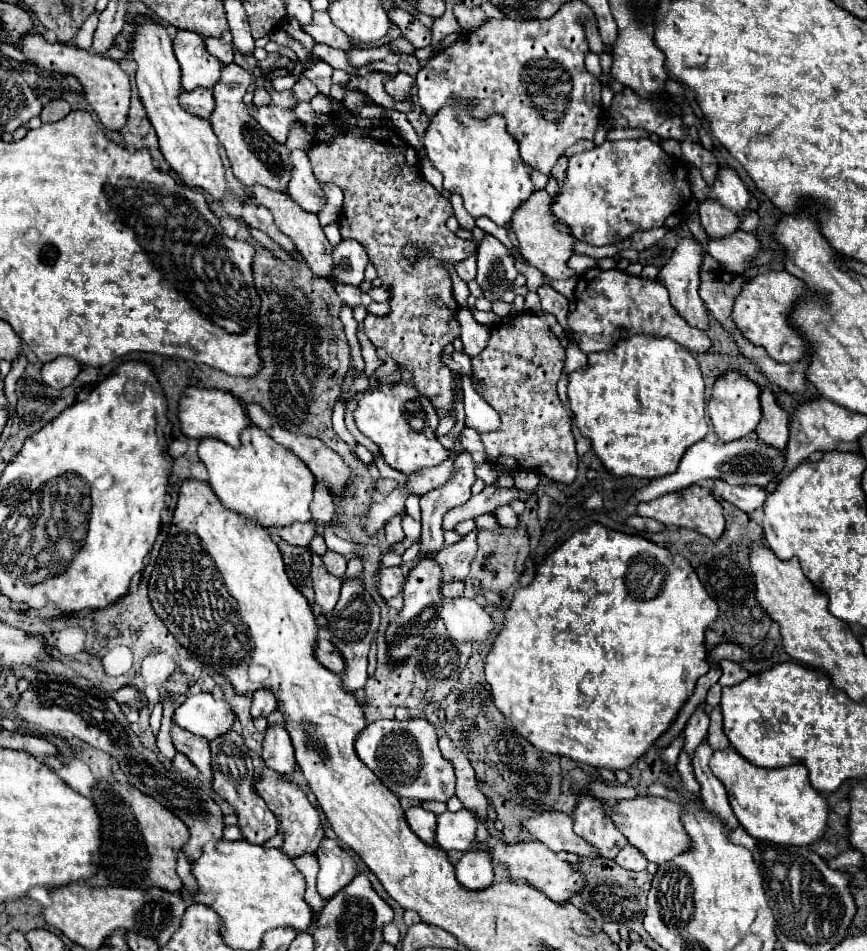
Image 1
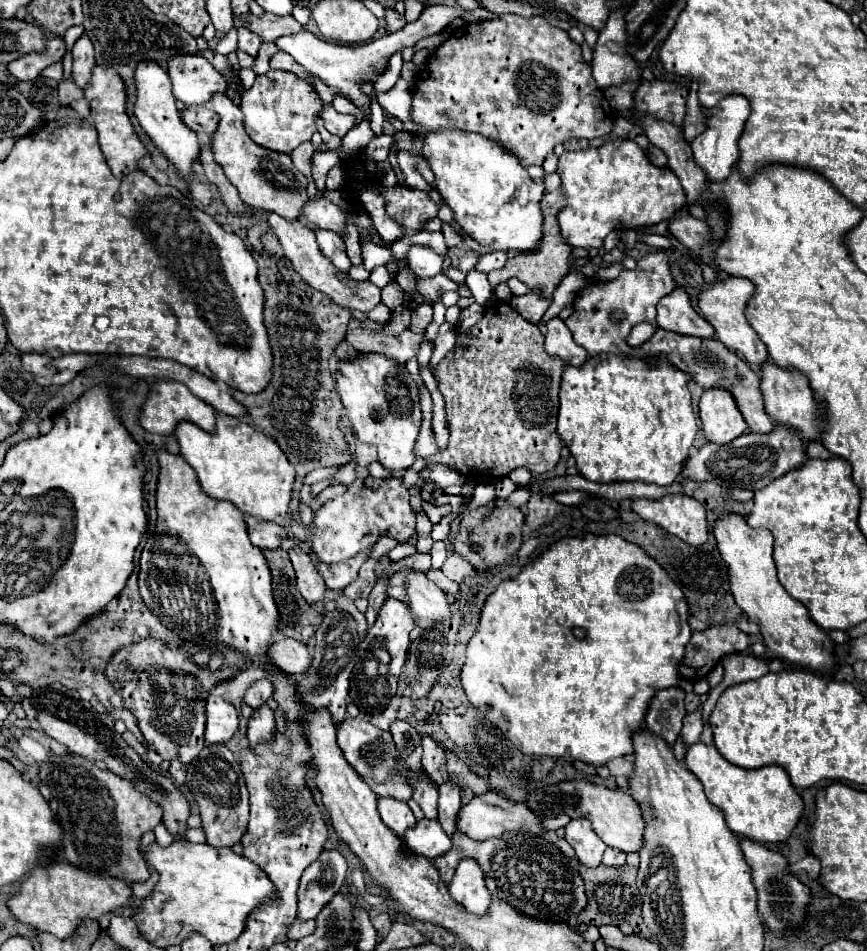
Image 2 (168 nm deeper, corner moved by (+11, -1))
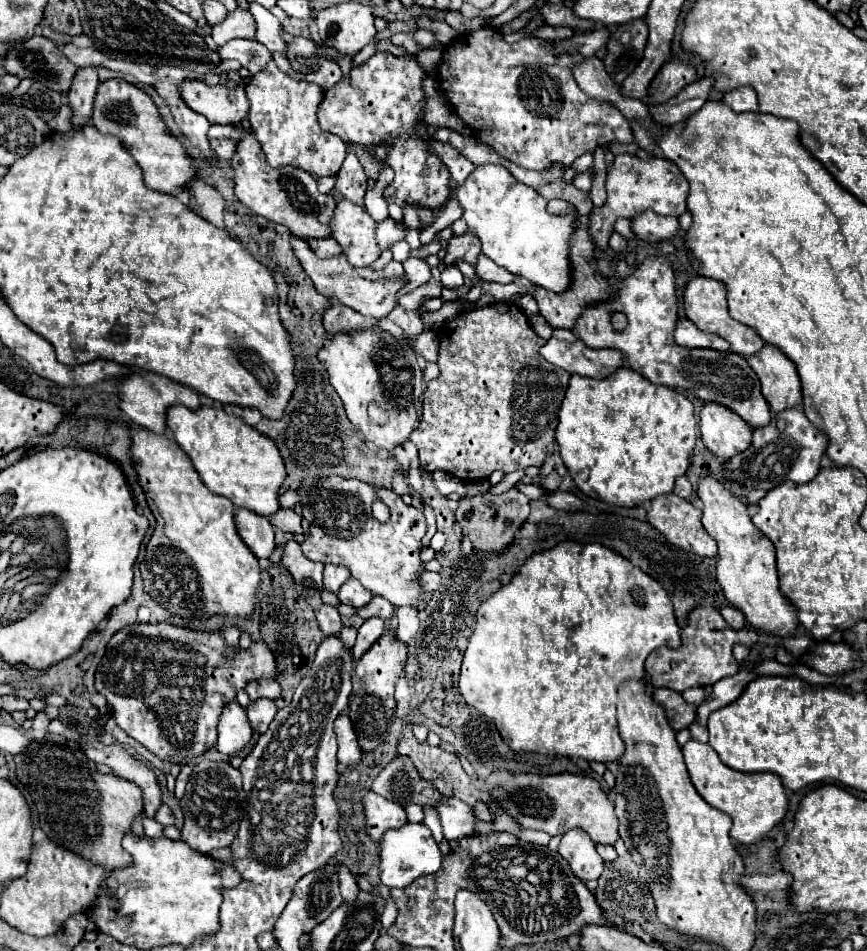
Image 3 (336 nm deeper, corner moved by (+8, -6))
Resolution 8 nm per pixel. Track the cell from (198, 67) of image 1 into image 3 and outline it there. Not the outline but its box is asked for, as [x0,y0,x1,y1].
[181,82,249,124]

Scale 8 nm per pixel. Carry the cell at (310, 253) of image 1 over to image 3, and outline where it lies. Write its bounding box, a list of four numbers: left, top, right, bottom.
[291,238,409,318]

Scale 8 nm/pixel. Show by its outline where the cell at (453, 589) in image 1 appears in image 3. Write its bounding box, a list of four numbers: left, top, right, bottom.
[419,572,441,592]

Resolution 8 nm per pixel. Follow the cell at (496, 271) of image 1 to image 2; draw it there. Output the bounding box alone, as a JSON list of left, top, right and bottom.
[466,271,492,305]

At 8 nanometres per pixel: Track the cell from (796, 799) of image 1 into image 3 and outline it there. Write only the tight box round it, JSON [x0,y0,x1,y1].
[683,740,787,844]

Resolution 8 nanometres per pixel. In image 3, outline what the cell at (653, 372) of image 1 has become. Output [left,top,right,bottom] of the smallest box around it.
[555,368,697,508]

